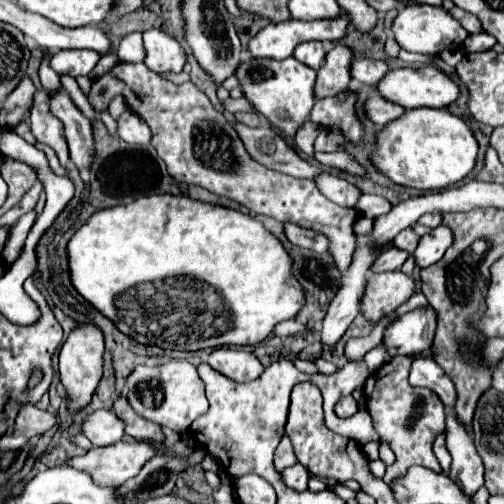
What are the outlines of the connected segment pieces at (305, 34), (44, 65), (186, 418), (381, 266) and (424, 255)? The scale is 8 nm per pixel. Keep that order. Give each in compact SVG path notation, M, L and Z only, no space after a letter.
M344 13L338 19L330 21L282 21L282 23L270 23L262 31L258 31L250 43L248 51L250 57L260 59L286 59L294 53L296 45L306 41L338 41L346 35L350 19Z
M44 51L44 57L42 57L40 69L38 69L38 77L40 77L40 81L42 81L42 87L44 87L44 95L46 95L46 97L48 97L48 93L52 93L54 89L62 89L56 71L48 65L50 57L52 57L52 53L50 53L50 51Z
M168 361L158 367L138 365L126 379L124 395L130 407L144 419L168 427L178 433L186 433L190 423L208 411L208 399L204 395L204 383L198 371L188 361Z
M388 249L384 251L372 265L372 271L374 273L382 273L382 271L396 271L402 267L402 263L408 259L408 253L406 251L400 251L400 249Z
M440 225L440 227L432 229L424 237L420 237L420 243L418 243L416 251L414 251L416 263L420 267L428 267L428 265L440 261L444 251L452 243L454 243L454 235L452 235L452 229L448 225Z

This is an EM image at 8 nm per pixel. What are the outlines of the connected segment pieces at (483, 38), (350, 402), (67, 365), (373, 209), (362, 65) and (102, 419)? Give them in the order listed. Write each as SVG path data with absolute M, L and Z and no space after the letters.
M476 33L476 35L468 35L468 39L464 41L464 51L472 53L472 51L488 51L492 49L496 43L496 39L490 33Z
M344 397L336 405L336 415L338 417L352 417L358 411L358 403L354 397Z
M82 325L70 333L70 337L64 341L60 349L60 381L64 383L68 391L68 409L74 413L80 407L86 407L90 403L92 393L96 391L96 385L102 377L102 353L104 353L104 339L102 331L94 325Z
M362 195L358 199L358 203L354 205L354 209L358 209L360 215L376 219L376 217L388 213L392 209L392 205L390 205L390 201L386 197L380 197L380 195Z
M366 57L352 61L352 77L364 85L376 85L388 71L390 67L384 61L366 59Z
M98 409L82 421L82 433L94 447L106 447L118 443L124 435L124 423L108 409Z

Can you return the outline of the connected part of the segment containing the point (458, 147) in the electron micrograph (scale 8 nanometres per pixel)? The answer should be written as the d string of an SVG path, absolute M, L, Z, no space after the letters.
M412 109L400 119L388 123L374 151L376 167L394 183L412 189L446 189L466 179L478 155L478 141L472 129L458 117L442 109Z

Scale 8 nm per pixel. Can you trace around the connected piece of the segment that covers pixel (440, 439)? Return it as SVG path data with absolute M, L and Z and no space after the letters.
M440 433L440 435L436 437L436 441L434 441L434 453L436 453L436 457L438 457L440 465L442 465L442 471L448 473L448 471L450 471L450 463L452 463L452 459L450 459L450 453L448 453L448 449L446 449L444 433Z

